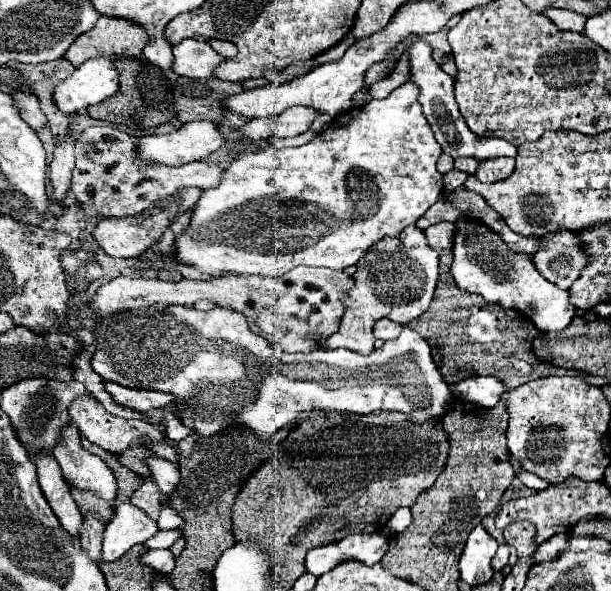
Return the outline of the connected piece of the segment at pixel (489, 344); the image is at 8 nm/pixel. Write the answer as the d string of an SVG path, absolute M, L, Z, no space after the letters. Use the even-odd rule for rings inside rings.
M450 254L440 256L440 278L434 292L434 300L430 308L412 320L408 326L416 330L432 348L432 358L438 364L440 372L446 378L456 378L464 368L464 374L482 374L494 376L506 382L508 390L526 384L534 378L542 376L588 376L580 370L556 368L552 364L542 364L534 356L528 346L528 330L536 330L536 326L524 314L484 314L488 304L478 294L462 292L452 274L450 274ZM466 324L466 326L464 326ZM512 332L512 334L510 334Z

